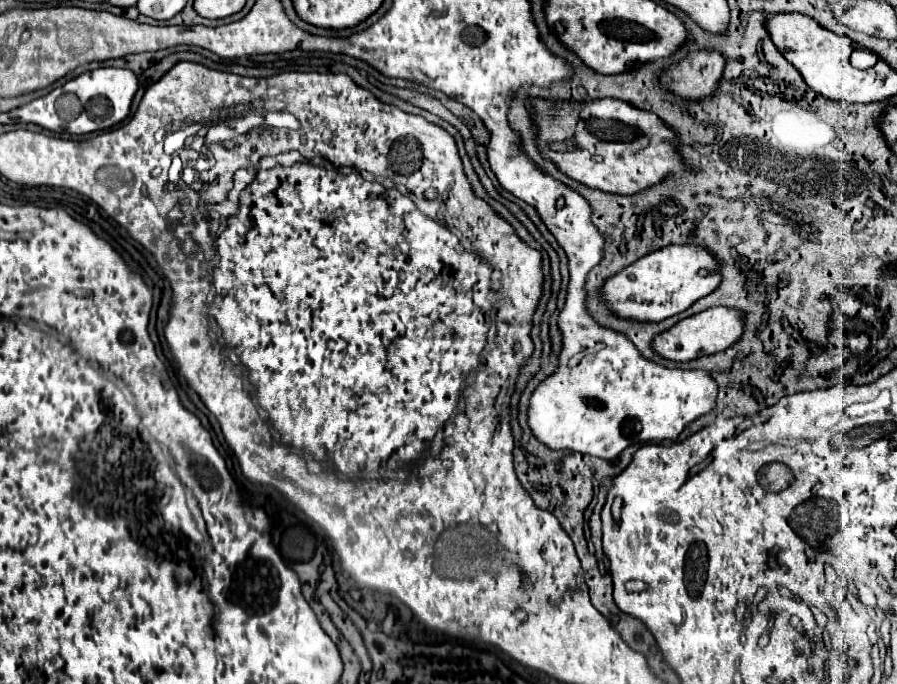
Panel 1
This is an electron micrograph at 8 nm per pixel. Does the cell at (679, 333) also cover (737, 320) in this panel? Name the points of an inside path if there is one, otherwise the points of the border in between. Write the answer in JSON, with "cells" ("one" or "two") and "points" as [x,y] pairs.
{"cells":"one","points":[[683,336]]}

